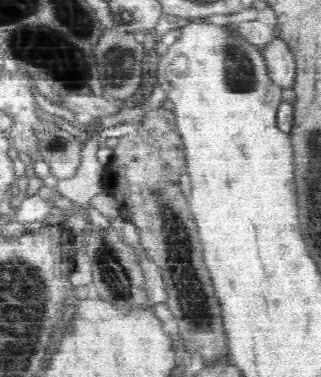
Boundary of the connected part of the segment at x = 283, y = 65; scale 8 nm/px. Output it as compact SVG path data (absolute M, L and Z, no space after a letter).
M278 34L260 49L264 60L267 61L268 74L274 84L283 89L293 88L297 66L288 44Z

